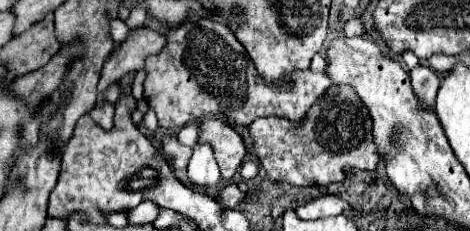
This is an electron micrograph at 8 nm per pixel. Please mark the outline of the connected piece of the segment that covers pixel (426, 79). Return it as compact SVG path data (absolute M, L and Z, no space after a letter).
M418 65L414 69L410 69L410 79L412 79L412 87L416 97L424 103L434 107L434 99L436 99L436 91L440 87L440 77L426 65Z

